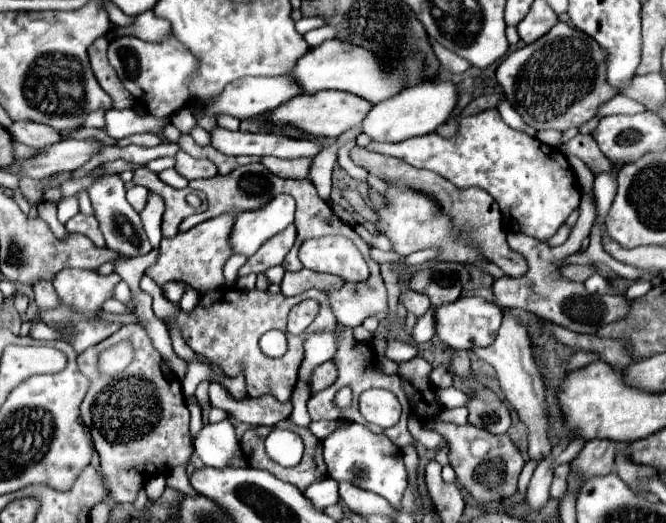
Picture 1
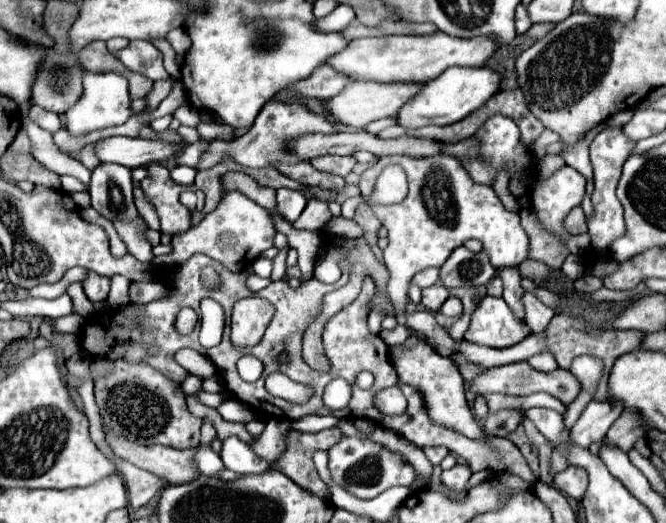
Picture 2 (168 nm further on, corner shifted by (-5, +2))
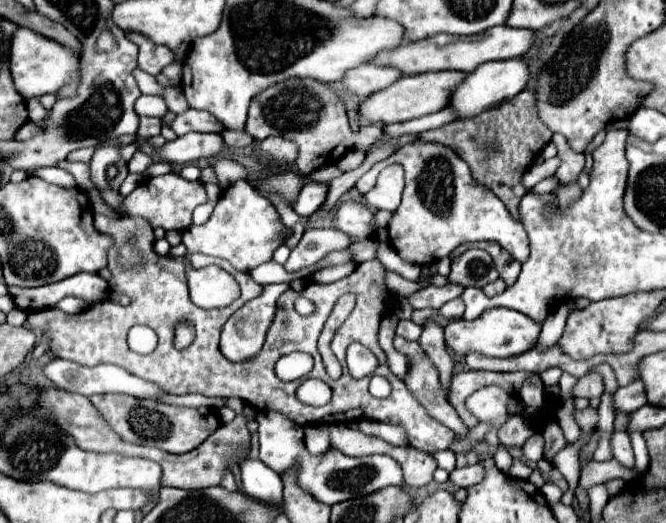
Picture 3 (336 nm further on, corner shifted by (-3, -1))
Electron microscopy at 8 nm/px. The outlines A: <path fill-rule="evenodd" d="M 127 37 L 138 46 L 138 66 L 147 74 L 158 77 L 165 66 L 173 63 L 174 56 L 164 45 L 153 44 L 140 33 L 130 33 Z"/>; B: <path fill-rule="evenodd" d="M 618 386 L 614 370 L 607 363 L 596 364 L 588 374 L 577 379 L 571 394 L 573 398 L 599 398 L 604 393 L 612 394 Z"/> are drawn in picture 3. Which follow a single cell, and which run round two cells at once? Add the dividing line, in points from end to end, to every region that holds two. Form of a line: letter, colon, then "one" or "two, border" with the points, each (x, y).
A: one
B: two, border (589, 371), (594, 371), (601, 378), (604, 392)

